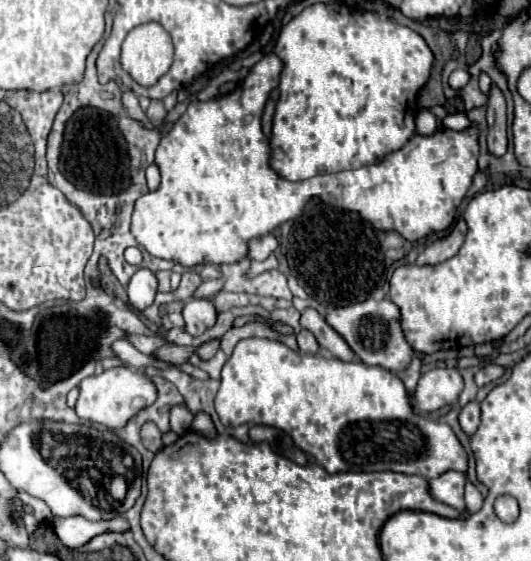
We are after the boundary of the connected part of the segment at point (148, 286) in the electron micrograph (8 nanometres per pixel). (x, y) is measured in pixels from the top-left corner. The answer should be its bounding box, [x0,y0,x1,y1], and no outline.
[128,269,158,311]

